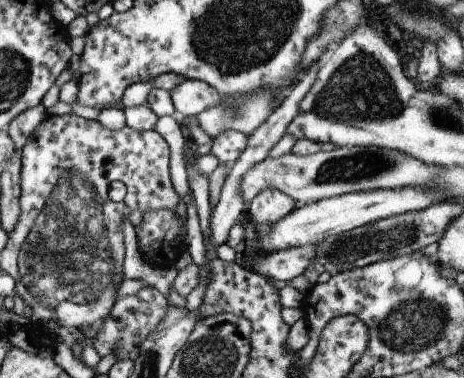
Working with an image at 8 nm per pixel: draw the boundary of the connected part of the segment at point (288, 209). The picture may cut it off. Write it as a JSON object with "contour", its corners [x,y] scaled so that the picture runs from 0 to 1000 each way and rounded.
{"contour":[[[578,500],[563,508],[539,537],[534,558],[537,587],[558,595],[597,590],[616,569],[623,569],[638,545],[644,545],[631,524],[616,519],[595,500]]]}

